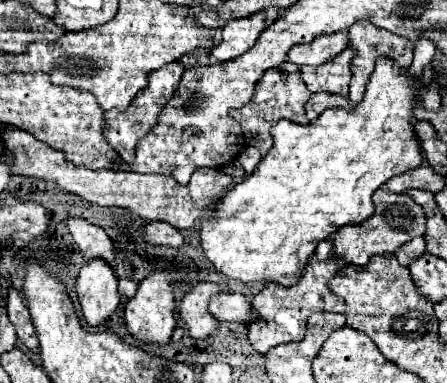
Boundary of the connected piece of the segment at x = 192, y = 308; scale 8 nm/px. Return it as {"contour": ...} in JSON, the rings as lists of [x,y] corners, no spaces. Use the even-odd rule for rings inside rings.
{"contour":[[[198,283],[188,291],[180,303],[180,319],[188,327],[188,333],[194,339],[206,339],[216,327],[216,317],[208,311],[208,301],[214,295],[220,295],[220,285],[216,283]]]}

